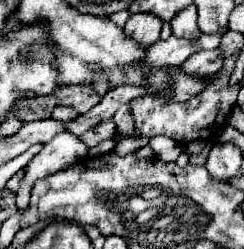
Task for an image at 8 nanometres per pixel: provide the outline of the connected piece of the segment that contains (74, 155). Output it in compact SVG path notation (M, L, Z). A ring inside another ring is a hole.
M63 131L53 141L45 143L43 151L37 157L33 157L33 161L27 165L25 179L21 181L21 189L17 193L17 209L25 211L29 207L29 193L37 179L53 175L73 163L79 163L87 155L89 155L89 147L81 143L81 137L69 131Z

